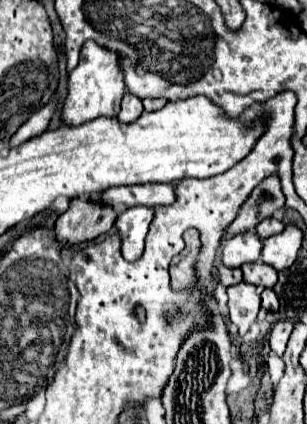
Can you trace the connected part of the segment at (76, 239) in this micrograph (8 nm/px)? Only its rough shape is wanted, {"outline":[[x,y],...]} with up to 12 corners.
{"outline":[[72,198],[54,234],[80,244],[108,232],[116,212]]}

